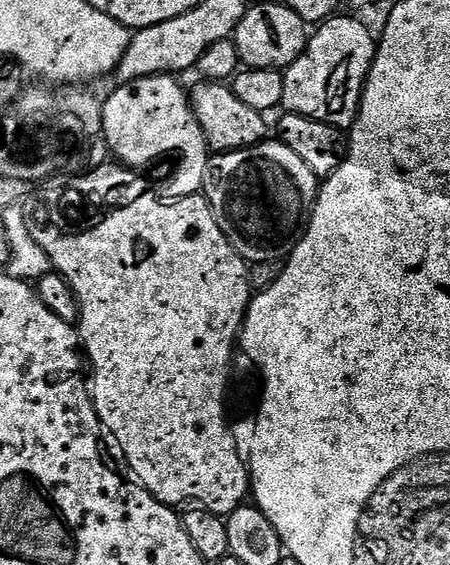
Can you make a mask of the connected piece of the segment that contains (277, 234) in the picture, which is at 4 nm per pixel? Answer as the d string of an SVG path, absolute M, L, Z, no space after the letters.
M266 140L246 150L217 152L209 159L209 173L205 176L203 193L209 199L213 215L217 218L219 228L235 248L235 252L246 263L254 264L267 261L285 262L294 248L301 243L305 229L313 215L313 205L317 203L319 179L316 174L284 146L280 140Z

